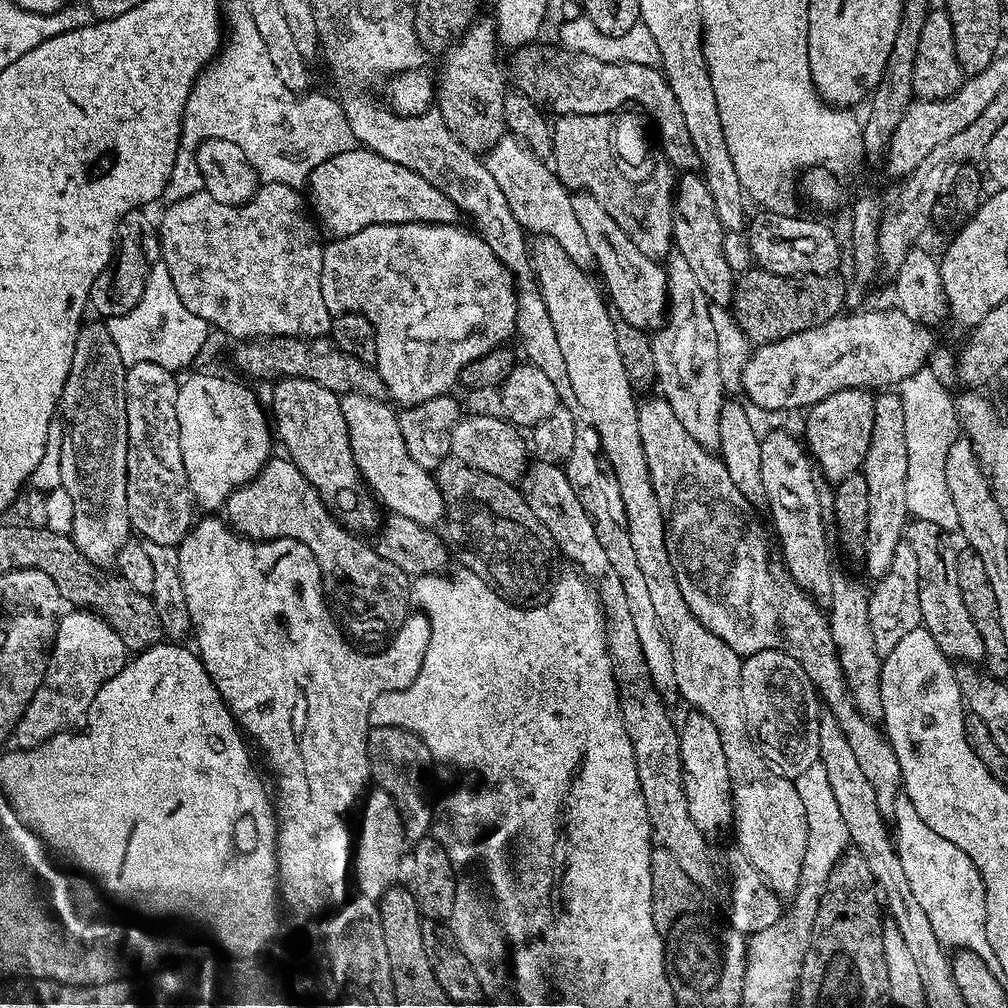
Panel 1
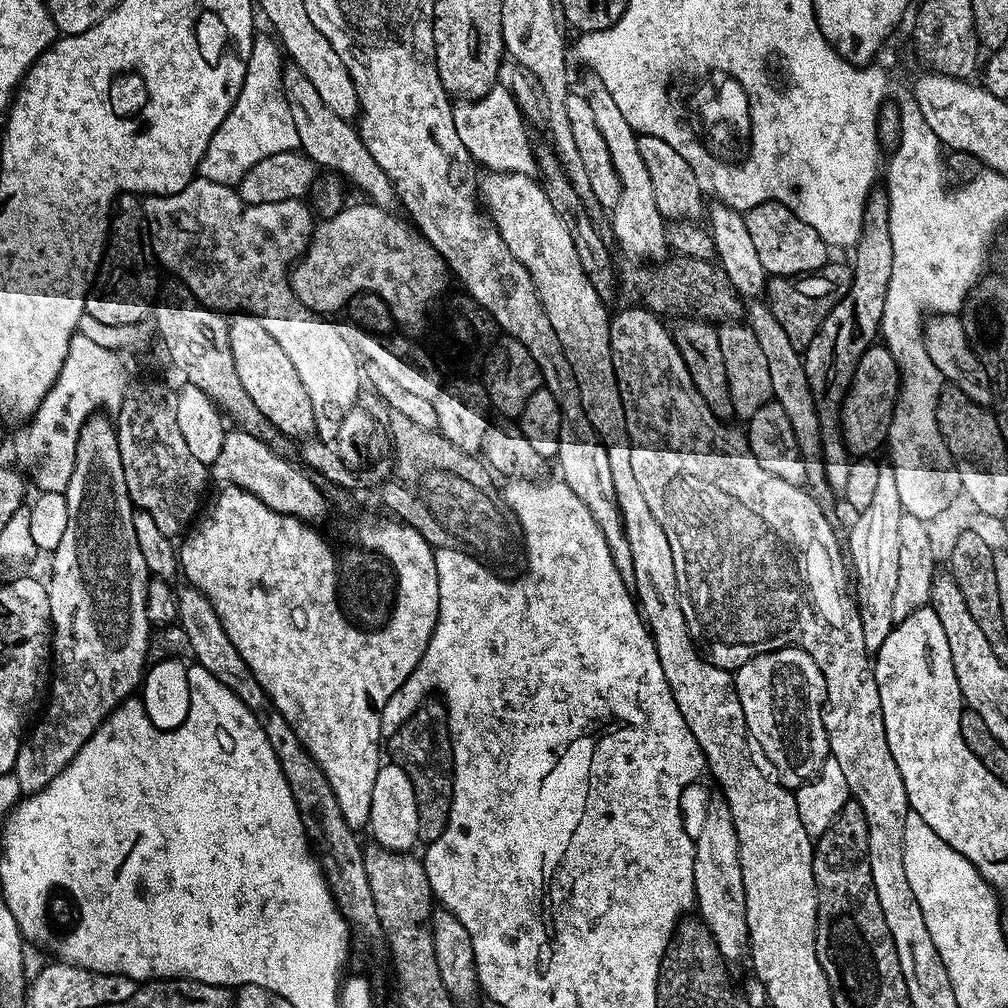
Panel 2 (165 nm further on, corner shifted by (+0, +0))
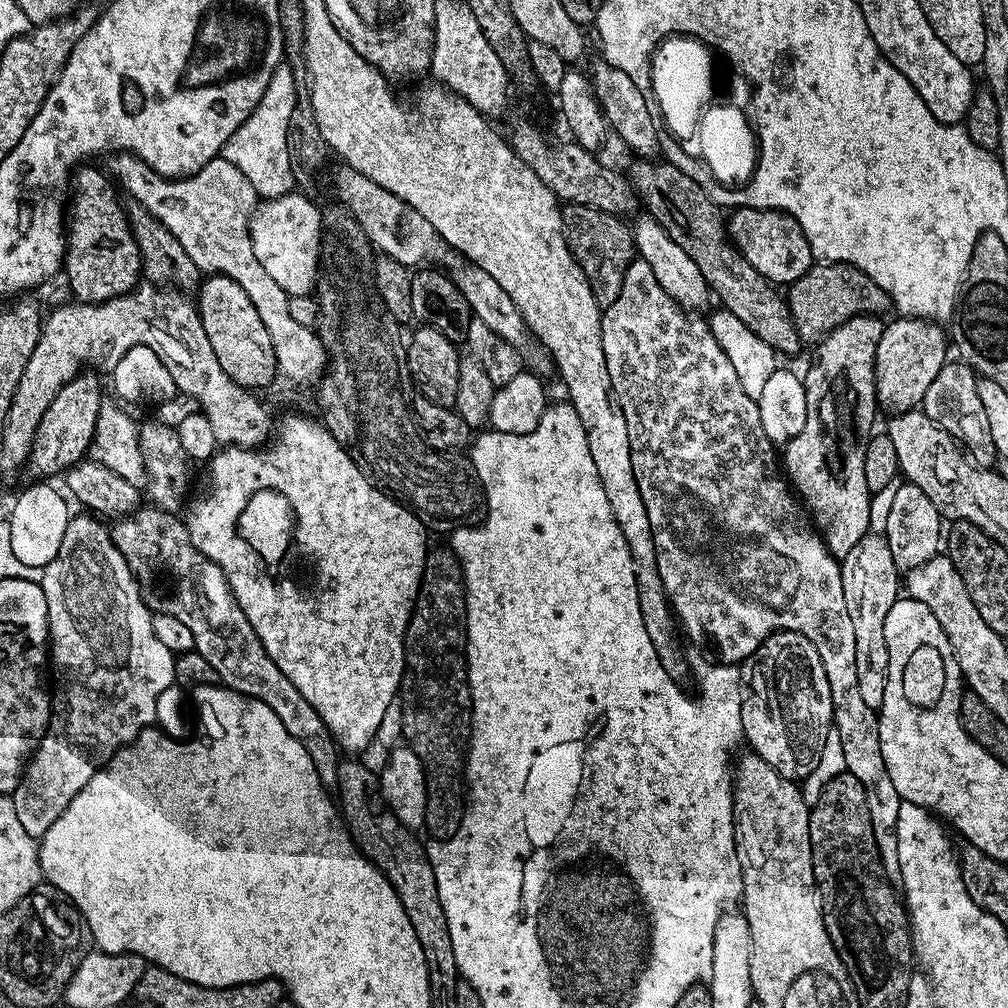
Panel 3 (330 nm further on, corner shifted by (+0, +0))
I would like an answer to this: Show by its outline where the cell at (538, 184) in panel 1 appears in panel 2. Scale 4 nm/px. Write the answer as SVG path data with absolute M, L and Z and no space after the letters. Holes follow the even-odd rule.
M507 87L491 88L476 100L457 99L452 113L454 130L458 130L462 146L466 146L477 165L484 167L485 164L485 169L493 172L517 172L523 176L532 176L537 171L536 148L524 125L525 113Z

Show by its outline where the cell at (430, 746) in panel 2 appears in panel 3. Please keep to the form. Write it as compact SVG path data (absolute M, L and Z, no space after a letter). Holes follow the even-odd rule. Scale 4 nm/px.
M433 547L424 560L424 578L420 581L416 607L404 635L404 678L398 693L403 703L402 740L418 754L418 762L422 762L428 791L424 828L433 841L446 840L456 833L466 807L466 749L472 734L472 695L468 689L468 662L464 658L466 598L463 579L464 571L451 547Z

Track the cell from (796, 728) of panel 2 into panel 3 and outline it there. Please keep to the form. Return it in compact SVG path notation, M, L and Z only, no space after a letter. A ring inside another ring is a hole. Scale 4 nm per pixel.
M775 632L766 637L762 646L754 653L742 668L742 726L743 739L748 740L747 747L770 765L785 780L803 782L818 766L822 746L833 731L832 691L826 670L820 661L818 650L801 632Z

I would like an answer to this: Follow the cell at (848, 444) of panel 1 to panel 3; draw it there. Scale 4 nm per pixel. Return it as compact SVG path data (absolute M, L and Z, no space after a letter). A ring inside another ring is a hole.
M895 318L888 320L884 326L882 338L878 338L876 351L876 402L881 409L889 408L889 413L899 414L919 409L924 402L926 390L930 390L930 382L938 378L938 370L950 356L950 340L939 323L919 318Z

